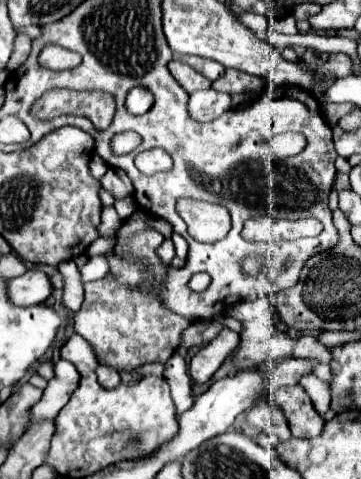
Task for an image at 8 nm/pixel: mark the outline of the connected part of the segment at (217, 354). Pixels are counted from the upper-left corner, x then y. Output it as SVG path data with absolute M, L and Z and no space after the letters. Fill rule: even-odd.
M222 329L216 339L212 339L208 345L204 345L190 361L190 377L194 383L206 383L218 367L224 363L224 359L238 347L240 337L238 333L230 329Z

